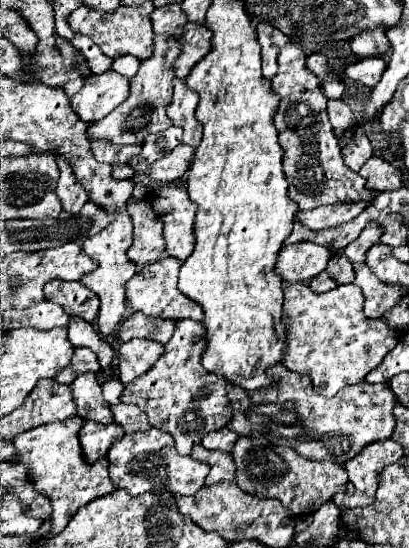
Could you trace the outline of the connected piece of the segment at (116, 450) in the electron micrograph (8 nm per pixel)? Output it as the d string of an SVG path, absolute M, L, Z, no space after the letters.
M120 403L112 407L112 411L116 417L116 423L124 427L124 437L116 441L108 451L110 479L116 489L124 489L130 495L140 495L146 491L154 491L154 493L166 491L166 493L172 493L174 497L180 497L180 495L194 495L204 485L204 479L210 467L190 457L178 455L170 433L162 433L150 427L146 421L146 415L138 407Z

